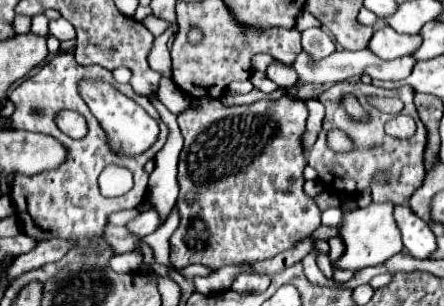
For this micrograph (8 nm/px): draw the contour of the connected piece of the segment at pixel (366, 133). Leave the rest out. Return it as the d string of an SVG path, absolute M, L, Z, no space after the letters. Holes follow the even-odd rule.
M344 81L344 83L336 83L332 85L328 91L324 91L318 99L326 105L326 117L324 117L324 125L322 125L322 131L316 139L316 143L312 145L310 153L308 153L308 165L312 165L316 171L318 171L318 177L320 181L328 187L328 189L334 189L338 195L358 195L362 193L364 189L370 189L372 191L372 201L392 201L396 205L400 203L406 203L410 199L410 195L414 193L414 189L418 189L418 185L422 185L422 179L426 175L424 171L424 147L426 147L426 129L422 125L422 121L418 119L418 113L416 113L416 107L412 103L412 97L414 97L414 91L410 87L400 87L398 91L396 89L378 89L378 87L362 87L364 91L358 93L358 85L360 83L354 83L354 81ZM346 95L354 95L354 97L362 97L364 101L364 95L398 95L404 105L410 109L410 117L416 121L416 133L408 139L396 139L396 137L390 137L384 133L384 123L388 121L388 115L386 113L380 113L378 109L370 111L368 109L368 121L360 123L360 121L354 121L346 115L344 107L342 107L342 99ZM332 129L340 129L344 131L352 143L354 143L354 149L350 153L334 153L328 143L326 143L326 135L332 131ZM378 171L384 171L388 173L388 181L386 183L374 183L374 175Z

